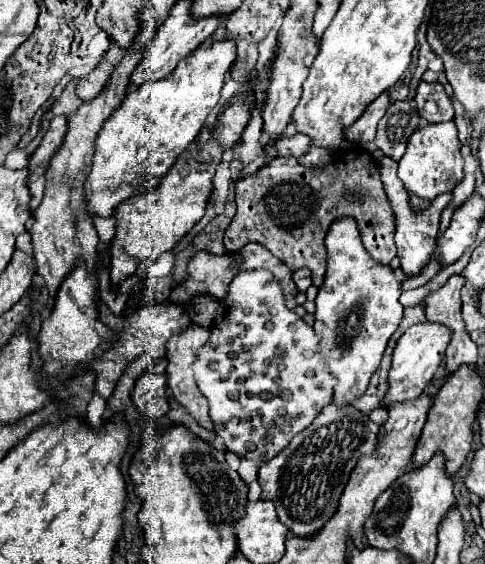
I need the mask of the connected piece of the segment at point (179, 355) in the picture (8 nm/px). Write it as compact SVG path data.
M191 323L189 327L185 327L181 333L173 335L167 343L167 359L169 359L169 365L167 365L167 385L169 389L173 391L173 397L189 411L189 415L193 419L197 419L197 423L205 429L211 429L211 419L209 419L209 405L207 405L207 399L203 399L199 387L195 385L193 381L193 371L191 371L191 361L195 361L195 351L207 343L207 335L209 335L209 329L197 325L197 323Z

